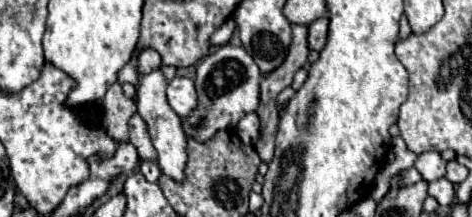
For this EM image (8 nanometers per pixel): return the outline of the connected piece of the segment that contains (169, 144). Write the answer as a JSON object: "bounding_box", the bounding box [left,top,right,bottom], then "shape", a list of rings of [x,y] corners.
{"bounding_box":[137,69,187,183],"shape":[[[155,69],[151,73],[143,73],[139,75],[139,91],[137,91],[137,107],[139,107],[139,115],[145,119],[147,127],[149,127],[149,135],[151,141],[157,149],[157,165],[161,167],[163,175],[167,175],[169,179],[183,183],[185,181],[185,165],[187,165],[187,137],[183,135],[181,129],[181,119],[175,111],[171,111],[167,97],[165,97],[165,75],[161,69]]]}

